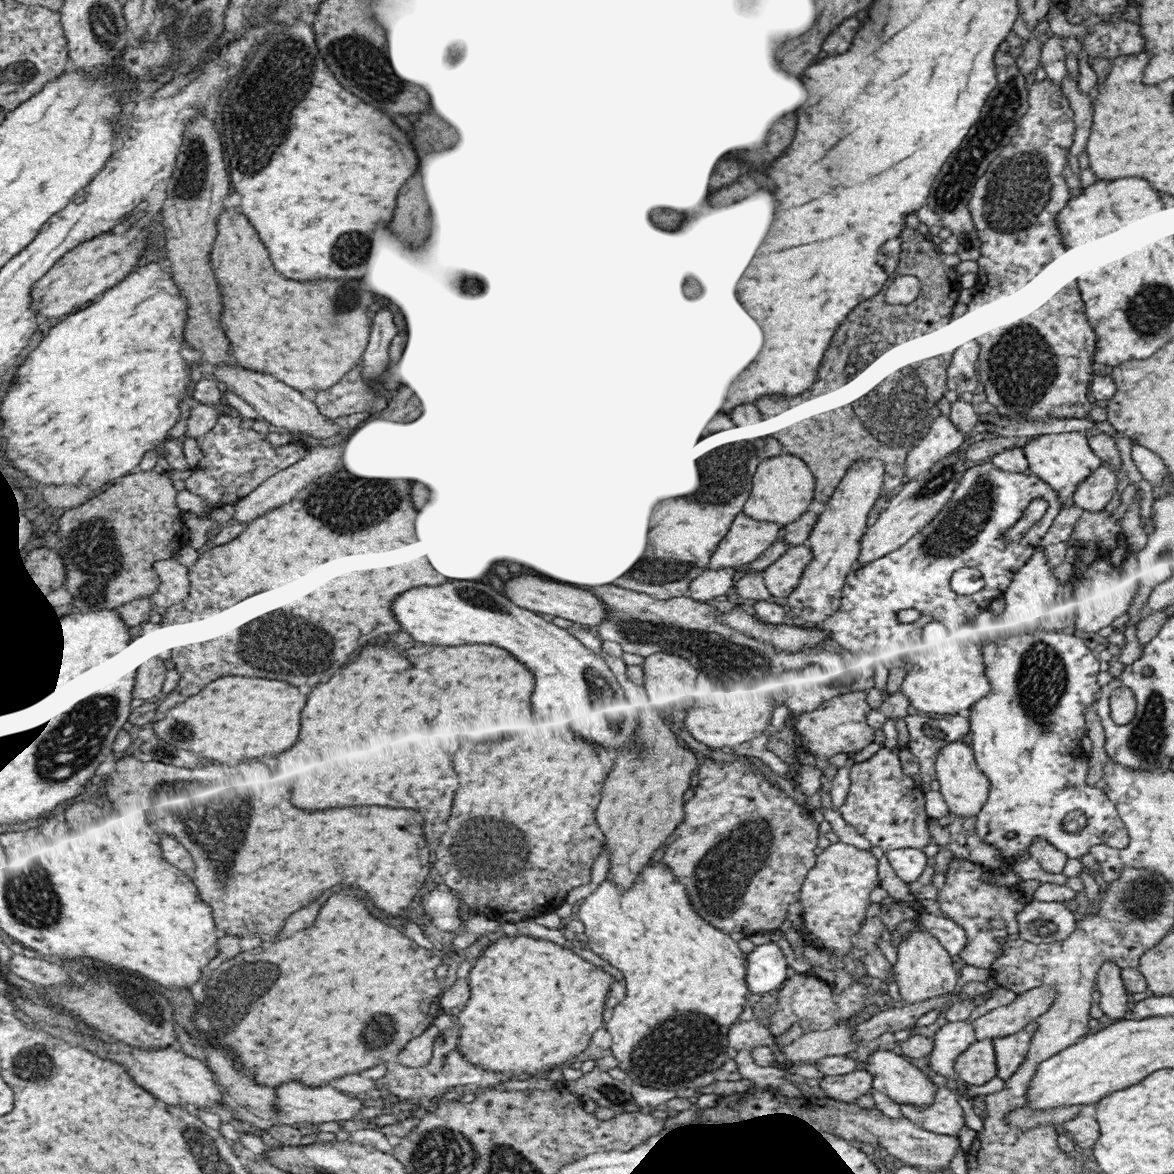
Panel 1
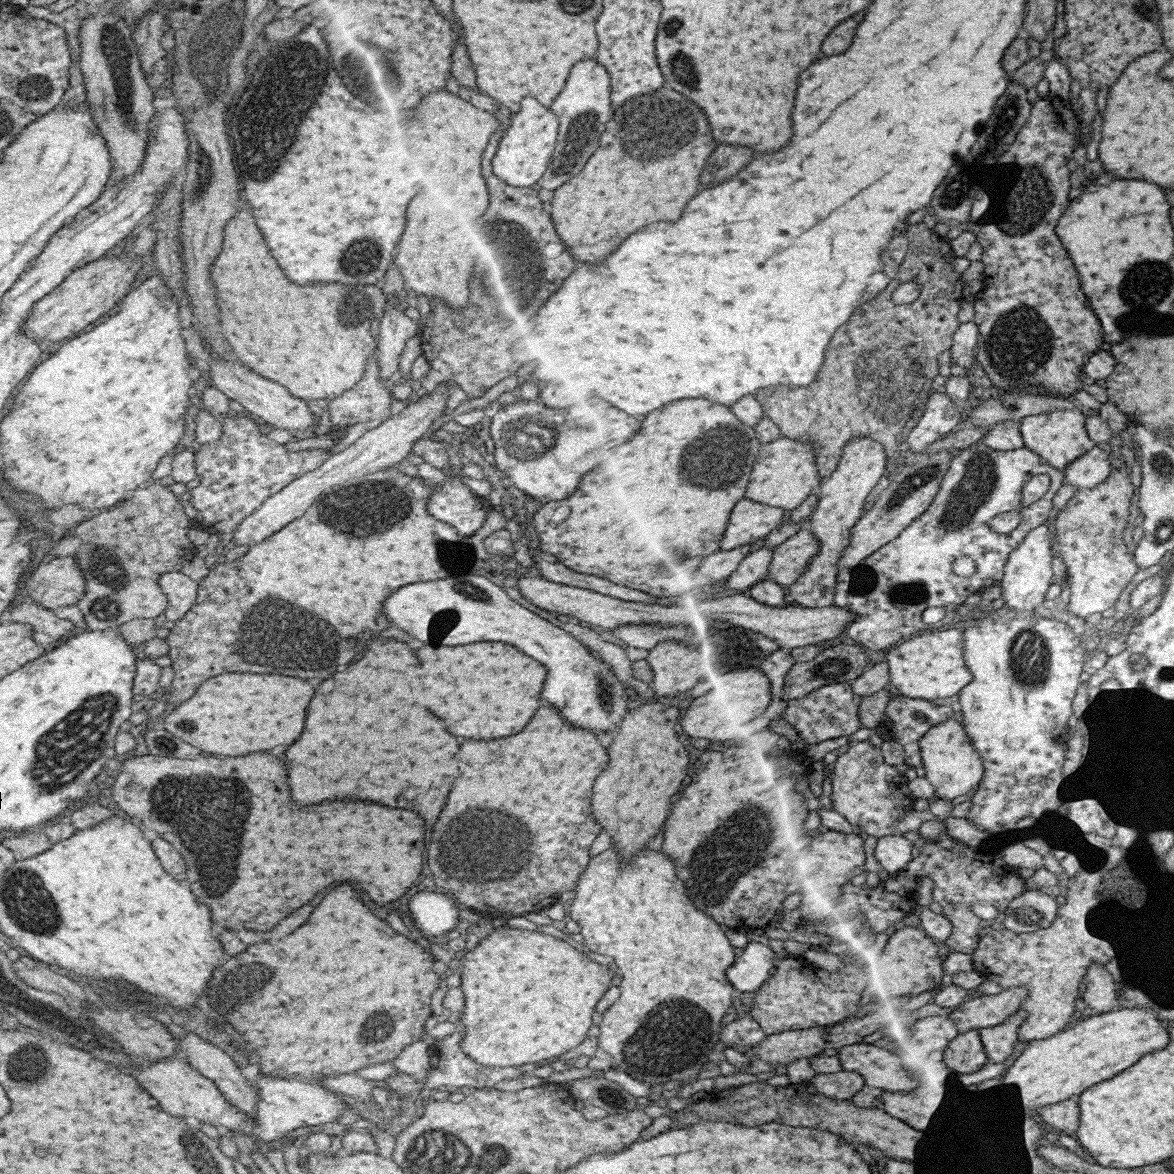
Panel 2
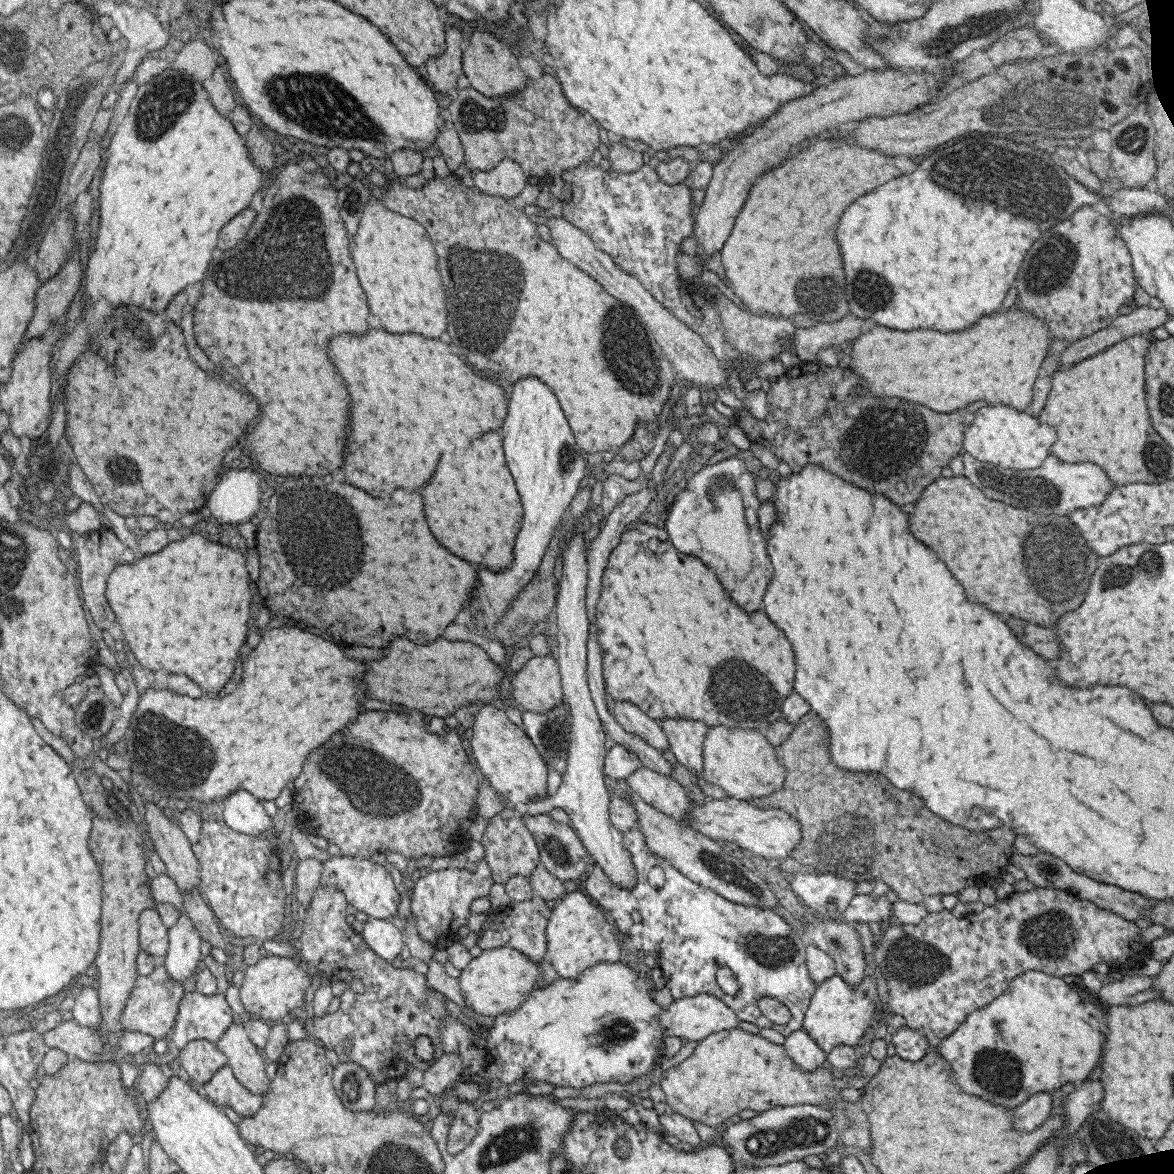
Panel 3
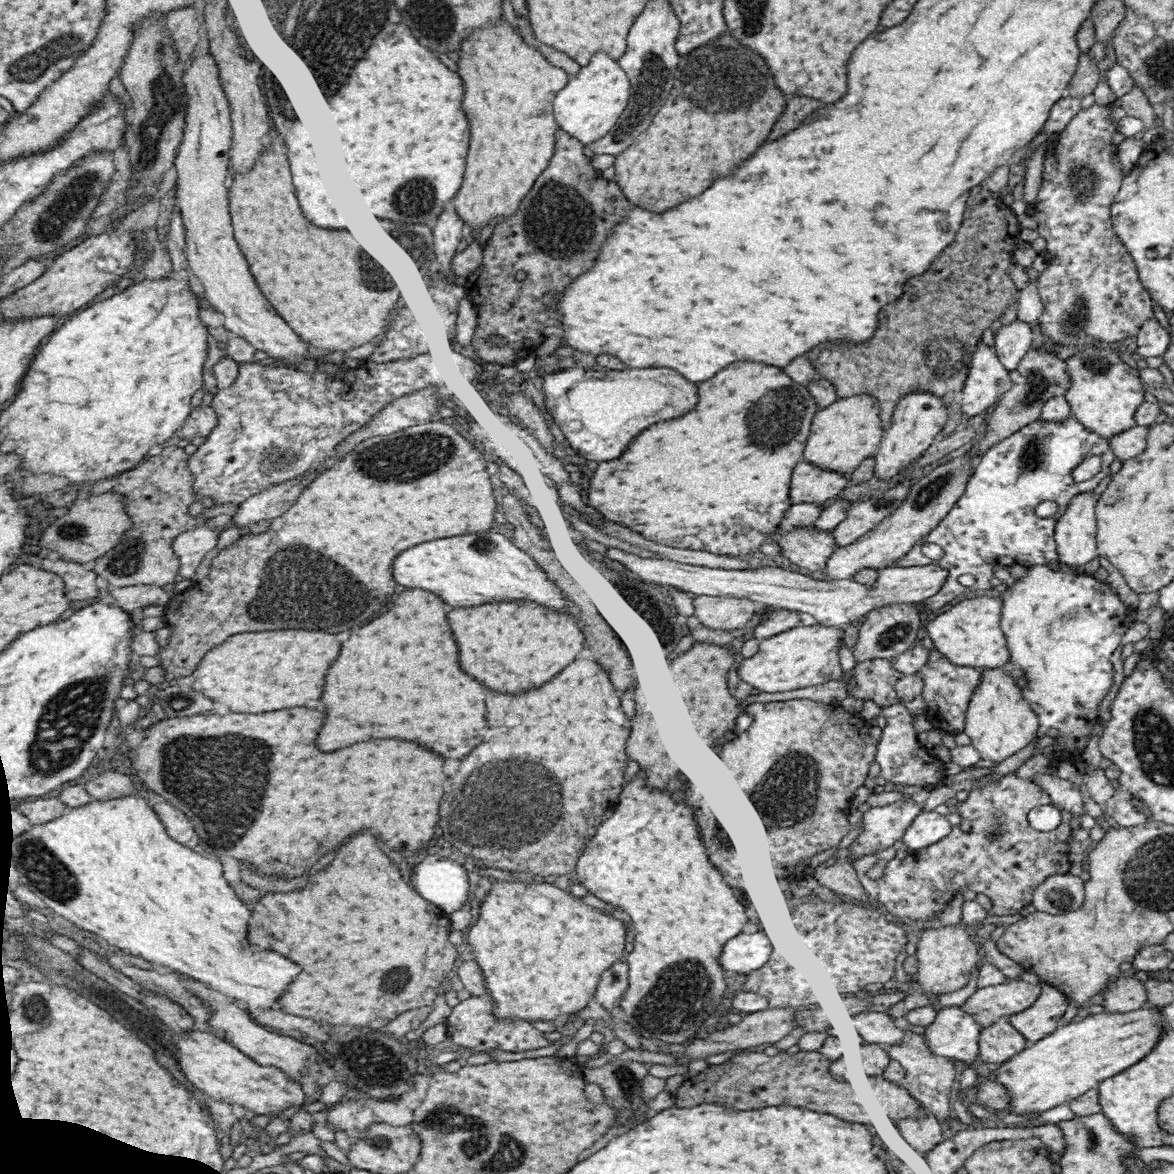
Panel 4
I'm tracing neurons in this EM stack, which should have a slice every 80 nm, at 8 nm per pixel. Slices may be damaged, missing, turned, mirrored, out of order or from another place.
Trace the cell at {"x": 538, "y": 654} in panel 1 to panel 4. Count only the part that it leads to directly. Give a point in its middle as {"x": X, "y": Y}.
{"x": 469, "y": 571}

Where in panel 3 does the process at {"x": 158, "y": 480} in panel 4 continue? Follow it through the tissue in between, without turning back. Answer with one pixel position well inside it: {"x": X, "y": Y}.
{"x": 537, "y": 130}

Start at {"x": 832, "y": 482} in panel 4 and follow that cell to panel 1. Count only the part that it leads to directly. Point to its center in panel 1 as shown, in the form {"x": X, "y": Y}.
{"x": 747, "y": 538}

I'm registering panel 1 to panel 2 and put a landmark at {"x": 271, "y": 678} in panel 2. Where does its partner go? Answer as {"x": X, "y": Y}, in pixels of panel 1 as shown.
{"x": 266, "y": 682}

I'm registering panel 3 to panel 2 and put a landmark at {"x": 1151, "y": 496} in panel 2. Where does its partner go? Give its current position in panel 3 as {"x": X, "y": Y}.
{"x": 788, "y": 1124}

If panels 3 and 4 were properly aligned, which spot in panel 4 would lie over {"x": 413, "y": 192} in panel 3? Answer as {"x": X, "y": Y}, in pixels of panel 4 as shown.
{"x": 185, "y": 640}

